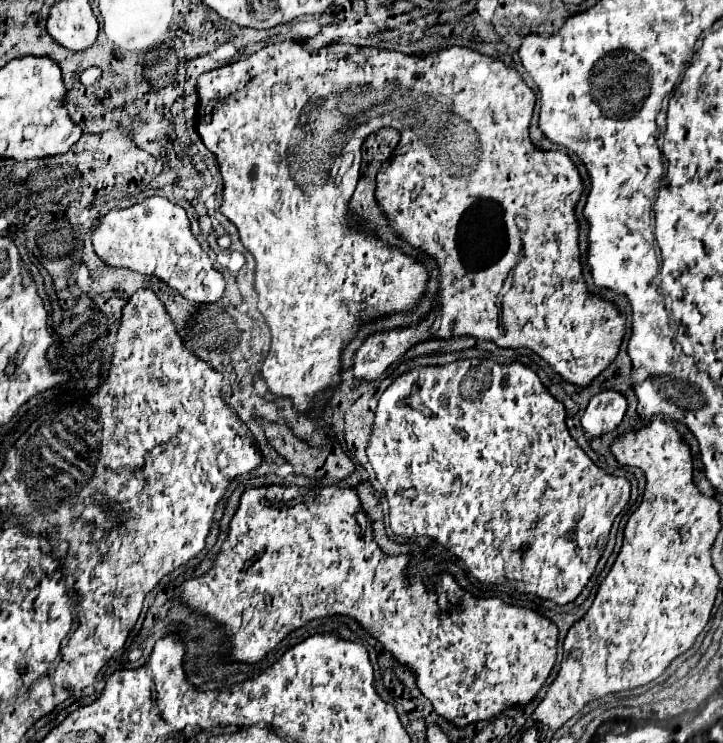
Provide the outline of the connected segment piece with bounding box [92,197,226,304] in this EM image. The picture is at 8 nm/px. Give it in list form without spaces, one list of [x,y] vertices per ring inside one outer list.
[[[148,197],[142,203],[136,203],[126,209],[112,209],[106,215],[102,215],[94,227],[92,233],[92,247],[96,255],[106,263],[106,265],[124,265],[132,271],[144,273],[144,275],[154,275],[166,285],[180,291],[187,300],[194,303],[216,303],[224,295],[226,281],[224,277],[212,267],[210,257],[202,251],[200,243],[190,231],[190,221],[186,217],[186,211],[168,201],[166,197]]]

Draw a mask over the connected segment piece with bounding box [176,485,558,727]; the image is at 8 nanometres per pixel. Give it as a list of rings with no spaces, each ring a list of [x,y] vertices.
[[[352,485],[248,487],[240,497],[240,505],[230,521],[228,537],[212,567],[202,577],[184,581],[176,599],[180,605],[198,609],[200,615],[224,627],[226,639],[218,653],[236,663],[258,663],[288,633],[312,619],[346,615],[358,621],[360,627],[378,639],[400,665],[406,665],[416,675],[416,687],[420,693],[430,699],[434,711],[454,727],[466,727],[476,721],[492,719],[512,705],[526,707],[530,701],[534,701],[538,689],[542,689],[556,663],[558,627],[534,609],[506,605],[502,599],[494,597],[474,597],[462,587],[456,587],[458,583],[452,575],[442,575],[438,585],[448,599],[446,609],[440,609],[436,585],[432,587],[426,573],[406,577],[408,563],[412,559],[410,555],[394,555],[392,567],[382,567],[386,555],[374,543],[372,528],[367,529],[367,533],[360,531],[354,517],[358,509],[360,499]]]

